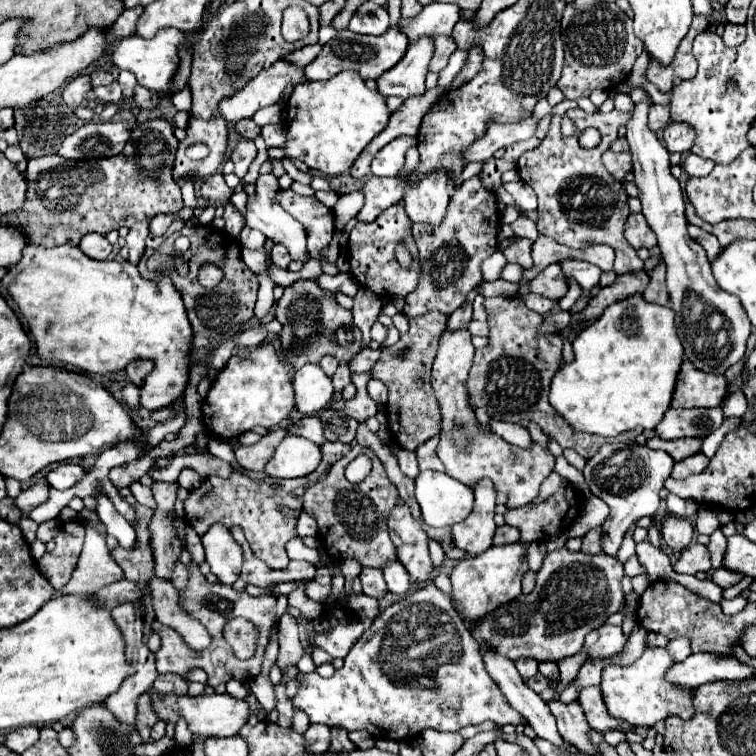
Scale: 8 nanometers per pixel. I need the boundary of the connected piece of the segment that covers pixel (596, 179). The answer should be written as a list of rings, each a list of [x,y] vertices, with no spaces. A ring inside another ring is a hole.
[[[582,109],[566,111],[566,117],[572,119],[576,131],[572,137],[564,137],[560,131],[562,117],[554,115],[546,139],[532,151],[526,151],[518,161],[518,175],[528,183],[538,195],[538,233],[552,237],[554,241],[572,247],[584,249],[594,243],[608,243],[616,251],[614,271],[618,275],[626,271],[642,269],[642,259],[636,255],[632,245],[624,239],[624,223],[630,215],[628,193],[620,181],[616,181],[602,163],[602,153],[618,137],[618,127],[630,119],[630,113],[616,109],[609,113],[584,113]],[[586,127],[596,127],[602,133],[602,143],[596,149],[582,149],[578,145],[578,135]]]

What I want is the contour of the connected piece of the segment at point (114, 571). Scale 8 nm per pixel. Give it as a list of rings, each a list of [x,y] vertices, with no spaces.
[[[82,509],[76,519],[80,525],[86,529],[86,539],[84,539],[84,549],[80,553],[80,559],[76,563],[76,569],[72,573],[70,583],[56,591],[56,595],[66,595],[66,593],[96,593],[100,587],[116,583],[124,579],[122,569],[118,563],[108,555],[106,547],[106,535],[100,535],[98,531],[92,531],[96,523],[100,523],[96,511]]]

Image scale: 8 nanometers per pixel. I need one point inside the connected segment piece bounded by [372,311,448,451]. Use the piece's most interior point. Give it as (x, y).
(413, 414)

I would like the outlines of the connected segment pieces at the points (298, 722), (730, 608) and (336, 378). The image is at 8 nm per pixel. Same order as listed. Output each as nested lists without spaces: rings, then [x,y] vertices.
[[[296,709],[296,711],[294,711],[294,723],[292,723],[292,729],[294,729],[296,733],[302,735],[302,733],[308,729],[308,725],[310,725],[310,721],[308,721],[306,713],[300,711],[300,709]]]
[[[738,595],[738,597],[734,597],[734,599],[730,599],[730,601],[720,601],[720,607],[722,607],[722,611],[726,613],[726,615],[736,615],[736,613],[740,613],[744,607],[746,607],[746,599],[742,597],[742,595]]]
[[[340,363],[338,365],[336,373],[332,375],[332,383],[334,383],[336,393],[340,393],[350,383],[350,365],[348,363]]]

